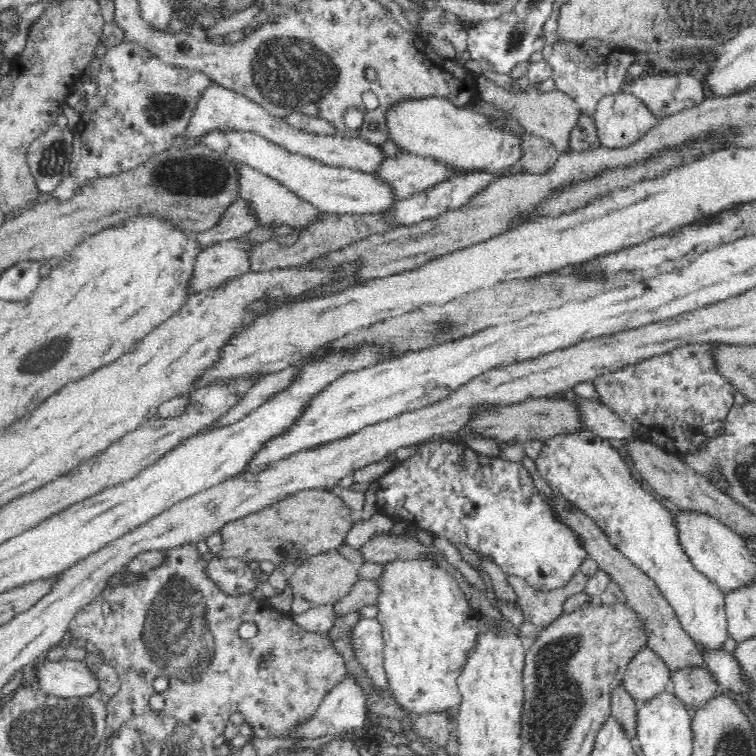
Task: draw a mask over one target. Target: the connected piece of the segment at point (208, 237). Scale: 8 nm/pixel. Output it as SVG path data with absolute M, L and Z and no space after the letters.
M241 200L234 201L227 209L220 211L218 222L208 230L191 234L197 250L243 238L254 228L254 219L248 215Z

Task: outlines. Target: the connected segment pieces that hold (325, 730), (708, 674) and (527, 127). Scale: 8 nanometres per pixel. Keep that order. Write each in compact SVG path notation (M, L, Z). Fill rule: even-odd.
M348 676L341 684L338 684L323 700L320 702L316 712L301 721L294 723L279 736L286 742L300 742L300 740L316 740L316 738L328 738L336 736L346 730L360 729L366 718L366 701L364 701L364 692L357 685L354 677Z
M680 665L669 676L674 695L692 711L720 692L713 673L704 665Z
M483 75L477 79L477 86L479 95L488 108L496 113L505 113L510 116L523 127L525 132L547 139L560 153L568 150L568 133L582 115L582 111L572 96L557 87L555 90L538 90L533 86L528 87L527 90L504 88L504 86L494 84L490 78Z

